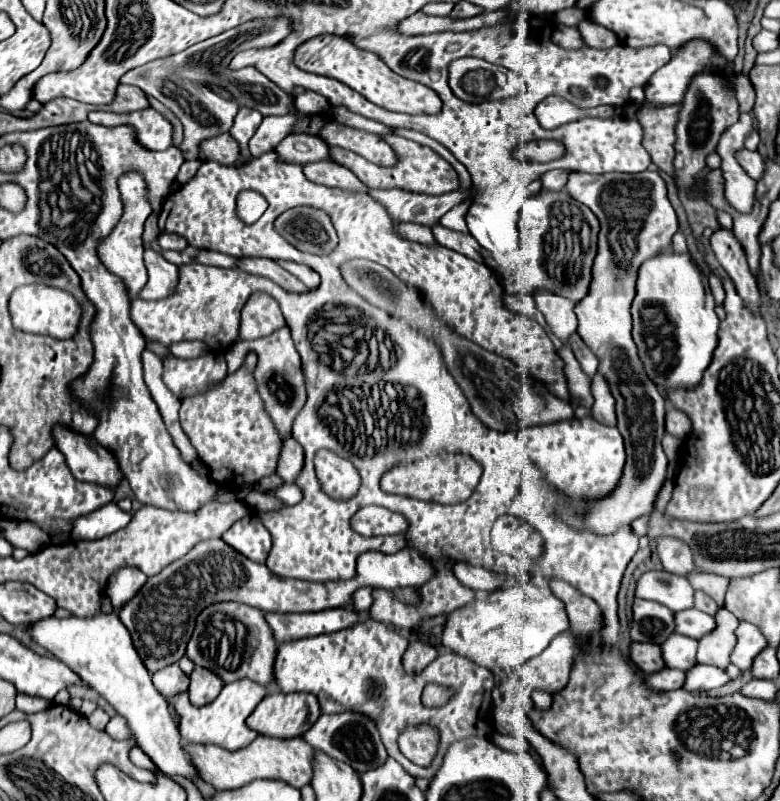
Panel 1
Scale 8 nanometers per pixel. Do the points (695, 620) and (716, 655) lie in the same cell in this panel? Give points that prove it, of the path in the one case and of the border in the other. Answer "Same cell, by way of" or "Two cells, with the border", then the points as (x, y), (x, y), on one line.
Two cells, with the border (697, 639), (703, 638), (706, 634), (709, 634), (712, 630), (714, 630), (714, 628), (716, 627), (716, 621), (714, 620), (714, 616)

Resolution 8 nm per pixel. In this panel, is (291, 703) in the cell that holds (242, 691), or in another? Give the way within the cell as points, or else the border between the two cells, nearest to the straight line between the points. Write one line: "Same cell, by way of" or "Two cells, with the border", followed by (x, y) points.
Two cells, with the border (259, 735), (251, 728), (248, 728), (246, 720), (256, 709), (256, 706), (269, 694), (270, 689)

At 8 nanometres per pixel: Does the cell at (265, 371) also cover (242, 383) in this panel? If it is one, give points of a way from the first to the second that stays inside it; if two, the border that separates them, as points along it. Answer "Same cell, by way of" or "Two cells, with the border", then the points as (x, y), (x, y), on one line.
Two cells, with the border (256, 354), (258, 355), (258, 363), (256, 364), (256, 368), (254, 368), (254, 372), (252, 372), (252, 374), (254, 374), (253, 381), (255, 394)

